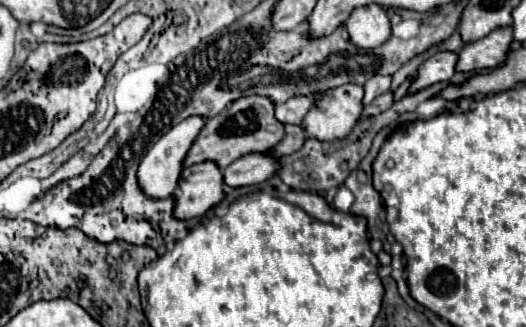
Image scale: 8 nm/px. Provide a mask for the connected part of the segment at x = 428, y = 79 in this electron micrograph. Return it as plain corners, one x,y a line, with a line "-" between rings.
452,51
432,55
418,67
418,71
408,87
408,95
422,91
434,83
448,81
454,75
454,65
456,65
456,53
452,53

